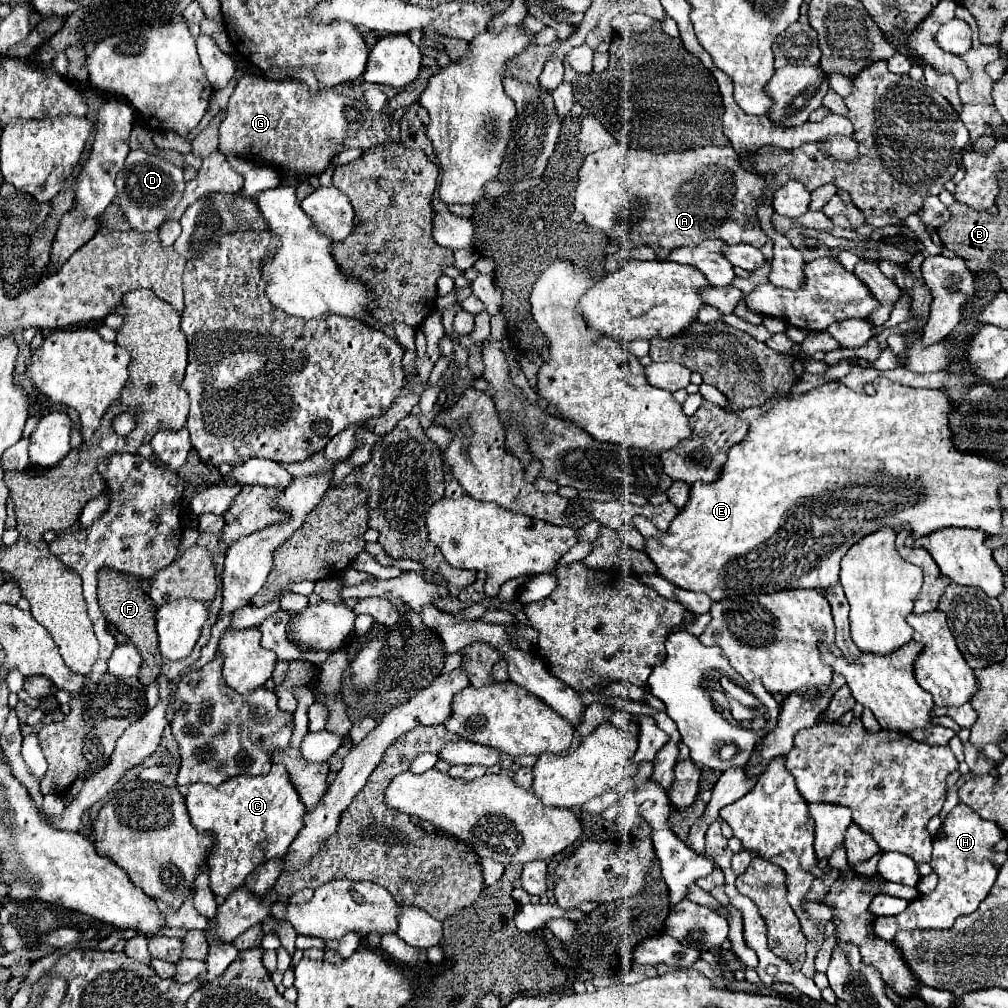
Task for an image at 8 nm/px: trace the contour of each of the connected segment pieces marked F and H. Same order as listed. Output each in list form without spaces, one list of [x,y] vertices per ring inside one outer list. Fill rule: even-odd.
[[[114,570],[98,572],[98,604],[110,624],[114,624],[122,634],[126,634],[142,656],[142,666],[138,672],[138,680],[144,688],[148,688],[162,668],[162,656],[158,654],[158,636],[156,636],[156,606],[150,602],[150,596],[142,590],[140,580],[134,576],[124,576]]]
[[[958,804],[942,824],[942,836],[934,840],[934,852],[930,866],[938,874],[938,886],[924,896],[918,896],[908,904],[902,914],[876,918],[874,930],[878,938],[892,940],[898,930],[924,930],[924,928],[950,928],[960,914],[974,912],[988,896],[998,868],[994,866],[994,846],[1004,838],[1000,826],[990,820],[982,820],[966,804]]]

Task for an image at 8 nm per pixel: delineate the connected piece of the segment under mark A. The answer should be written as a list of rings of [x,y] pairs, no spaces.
[[[702,146],[702,148],[694,148],[694,150],[676,150],[676,152],[666,152],[666,154],[642,152],[642,150],[632,150],[632,148],[618,148],[618,152],[614,154],[610,148],[606,148],[604,158],[594,156],[594,154],[592,154],[592,162],[588,162],[588,156],[584,158],[582,170],[578,172],[578,184],[574,190],[574,210],[584,216],[584,222],[590,228],[594,228],[602,234],[608,234],[610,242],[614,242],[622,248],[650,246],[656,252],[658,260],[666,260],[670,256],[670,250],[676,250],[678,246],[684,246],[684,244],[698,244],[704,238],[720,238],[730,246],[732,244],[750,244],[754,248],[762,248],[768,242],[768,236],[764,234],[764,230],[760,228],[760,222],[758,222],[758,198],[760,198],[762,190],[764,190],[764,180],[758,174],[752,174],[746,168],[742,168],[738,154],[734,154],[734,150],[730,146]]]

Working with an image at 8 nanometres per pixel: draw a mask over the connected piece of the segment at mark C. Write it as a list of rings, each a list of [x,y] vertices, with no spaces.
[[[274,764],[270,774],[266,776],[234,776],[220,784],[218,788],[210,784],[192,784],[186,794],[186,808],[192,818],[194,828],[208,828],[214,836],[212,852],[206,860],[210,868],[210,890],[218,896],[228,896],[234,888],[240,888],[246,880],[246,876],[262,862],[282,856],[288,852],[288,846],[304,826],[302,818],[306,814],[306,808],[302,806],[298,792],[294,790],[294,784],[290,782],[290,776],[286,774],[282,764]]]

